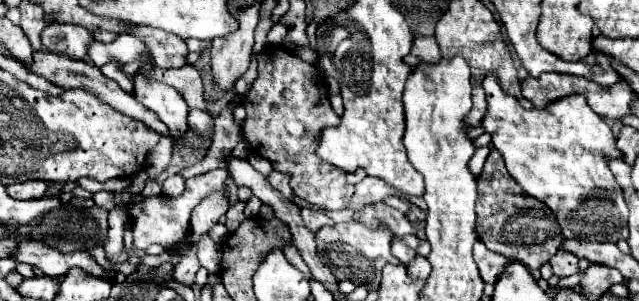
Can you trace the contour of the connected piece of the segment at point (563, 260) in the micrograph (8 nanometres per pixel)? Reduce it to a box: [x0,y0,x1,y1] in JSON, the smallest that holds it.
[550,249,578,277]

